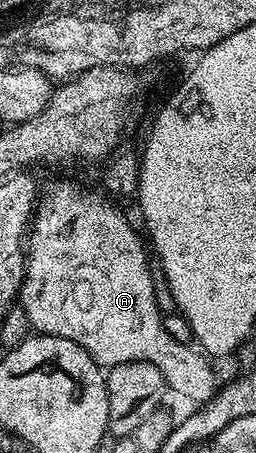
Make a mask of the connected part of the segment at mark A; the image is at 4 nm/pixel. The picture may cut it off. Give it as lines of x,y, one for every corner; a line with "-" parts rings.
68,181
58,182
45,197
43,194
39,198
32,218
26,238
24,282
18,303
26,311
36,333
78,343
78,347
86,350
102,367
131,361
150,363
162,371
164,384
171,392
173,389
178,396
196,401
192,403
208,401
218,391
213,362
199,348
170,339
170,331
166,331
164,326
165,314
156,302
158,281
152,278
154,265
145,238
138,229
137,233
127,215
110,198
80,185
71,185

